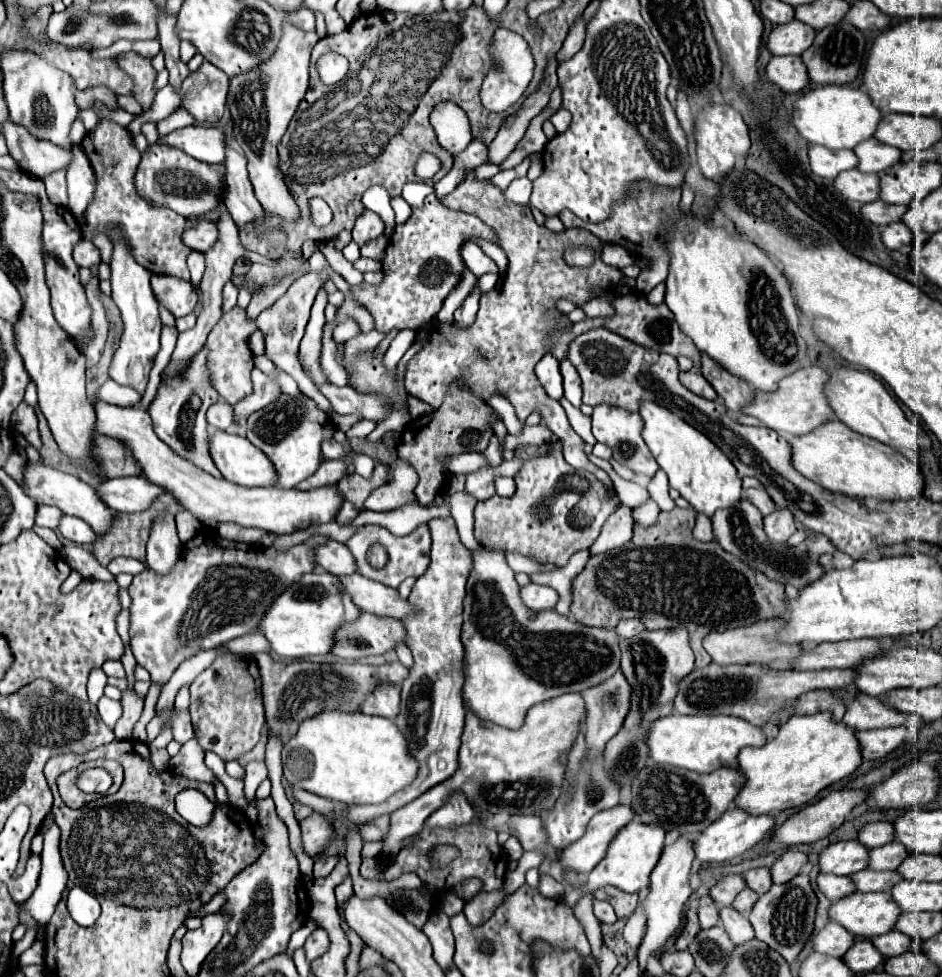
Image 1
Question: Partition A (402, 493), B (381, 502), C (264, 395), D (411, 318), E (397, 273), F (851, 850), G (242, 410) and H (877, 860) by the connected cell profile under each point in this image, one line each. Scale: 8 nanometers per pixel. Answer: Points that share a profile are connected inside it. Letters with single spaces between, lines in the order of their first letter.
A B
C G
D E
F
H

